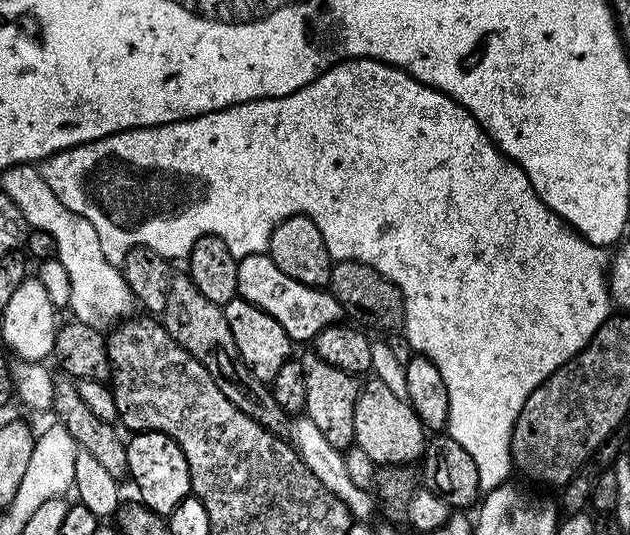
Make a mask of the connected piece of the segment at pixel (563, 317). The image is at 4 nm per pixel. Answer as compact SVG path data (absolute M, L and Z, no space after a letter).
M372 58L340 60L289 96L258 98L164 126L138 126L135 130L122 130L101 140L62 150L60 154L43 159L41 173L45 184L53 188L57 200L61 200L69 212L77 212L77 216L93 224L101 240L101 252L105 252L105 260L116 264L123 263L127 253L135 246L153 248L153 252L168 260L183 260L190 255L197 240L210 234L225 240L225 244L229 244L229 252L233 252L235 258L247 258L250 254L268 253L271 234L277 224L287 218L303 214L314 220L325 240L325 248L329 248L335 262L363 262L399 287L405 304L402 329L412 351L429 359L437 372L441 372L441 380L445 380L445 388L449 392L446 433L457 440L457 444L461 444L469 456L473 456L473 464L477 464L479 488L483 492L496 490L513 474L511 433L527 397L554 370L561 368L561 364L574 360L589 344L597 328L601 328L603 322L613 314L608 251L604 247L594 246L592 242L586 242L562 218L551 213L551 209L537 196L533 184L529 184L529 176L525 176L525 172L512 158L506 158L499 151L499 147L461 103L419 82L407 71Z

